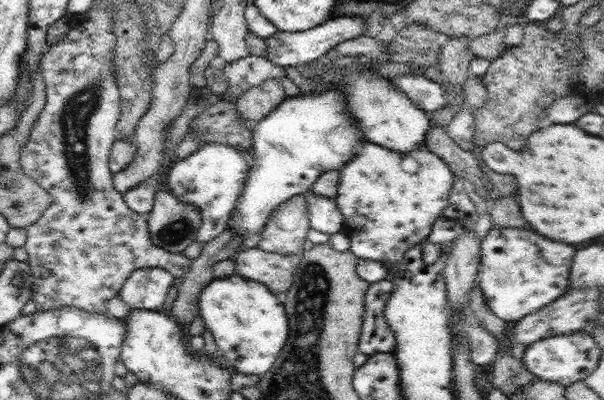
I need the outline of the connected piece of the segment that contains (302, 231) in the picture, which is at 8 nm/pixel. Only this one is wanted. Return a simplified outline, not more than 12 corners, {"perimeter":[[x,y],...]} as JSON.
{"perimeter":[[305,194],[278,205],[258,247],[302,254],[311,228]]}

